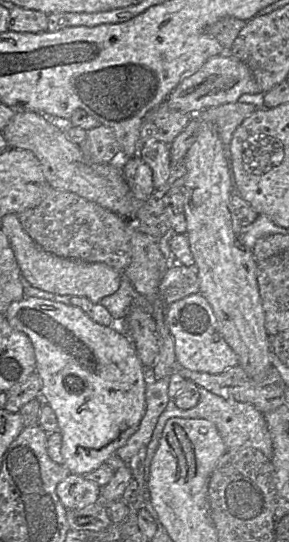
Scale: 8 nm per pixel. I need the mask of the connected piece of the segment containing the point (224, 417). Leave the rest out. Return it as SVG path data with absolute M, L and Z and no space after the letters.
M199 387L199 394L200 397L198 402L189 409L178 408L174 402L174 398L169 400L165 410L158 419L151 440L146 447L144 475L150 475L150 466L159 445L162 431L166 422L173 417L203 418L209 420L214 423L218 429L225 442L227 450L251 447L260 450L266 457L271 458L273 452L272 438L267 427L264 413L260 412L256 407L249 403L238 402L233 399L225 399L203 387Z

